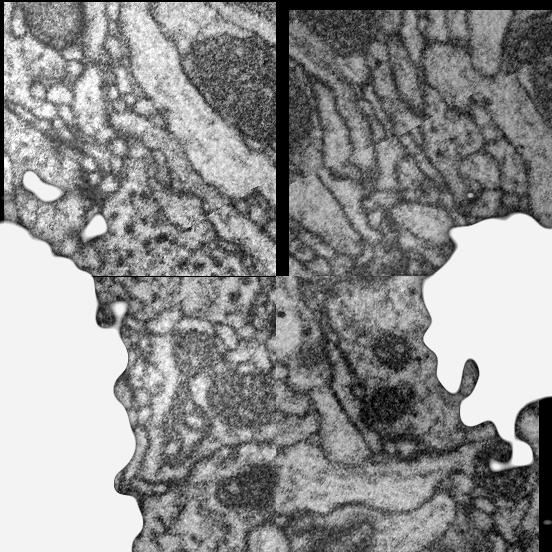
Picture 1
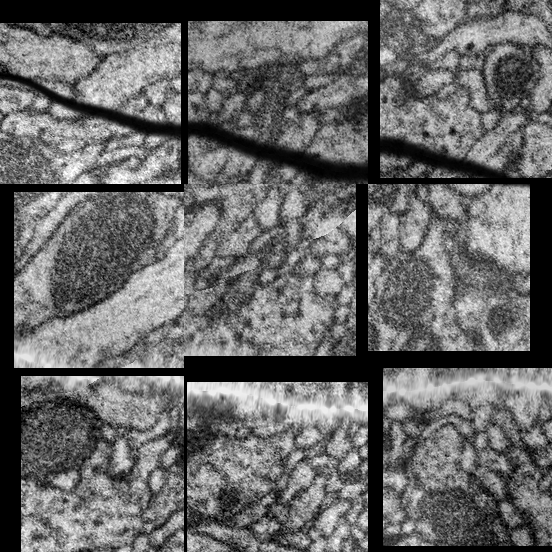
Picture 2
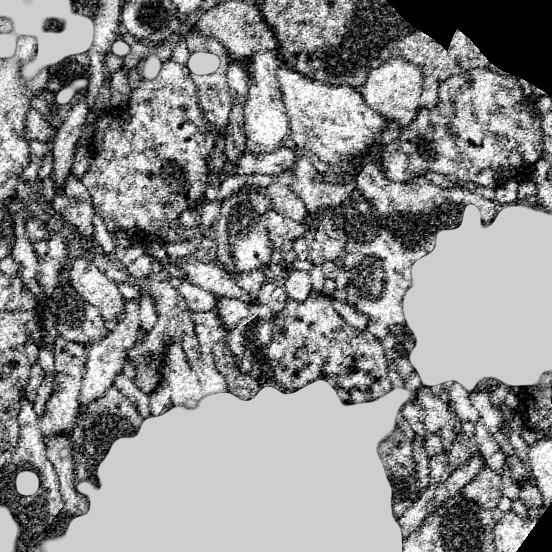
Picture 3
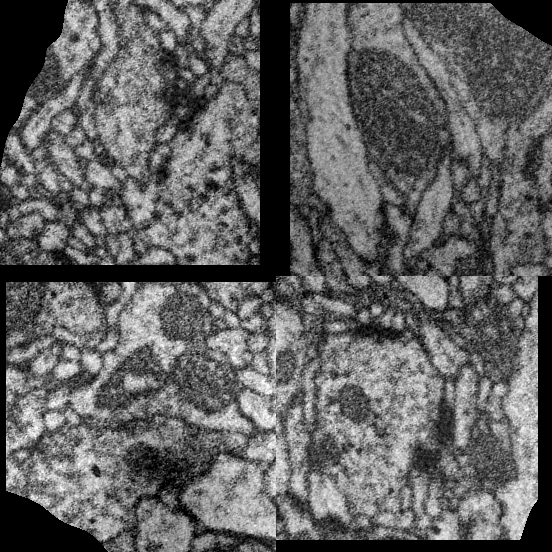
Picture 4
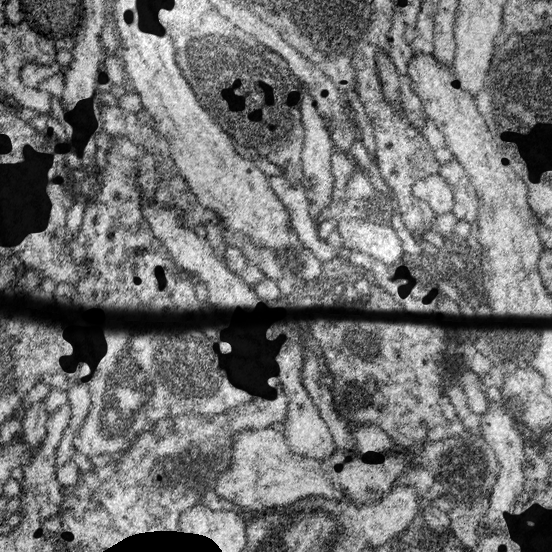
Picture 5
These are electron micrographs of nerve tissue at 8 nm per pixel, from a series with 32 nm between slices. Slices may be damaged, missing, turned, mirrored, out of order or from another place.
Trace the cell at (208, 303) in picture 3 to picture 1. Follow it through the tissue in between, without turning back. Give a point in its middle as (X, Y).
(320, 266)

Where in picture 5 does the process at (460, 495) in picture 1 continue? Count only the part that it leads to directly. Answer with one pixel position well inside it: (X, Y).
(423, 481)

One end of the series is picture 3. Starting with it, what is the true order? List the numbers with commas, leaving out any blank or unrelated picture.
3, 2, 4, 5, 1

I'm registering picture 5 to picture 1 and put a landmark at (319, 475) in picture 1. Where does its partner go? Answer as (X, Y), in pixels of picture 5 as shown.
(281, 463)

